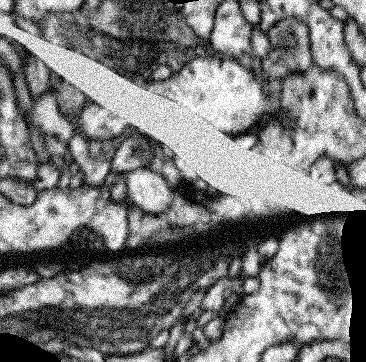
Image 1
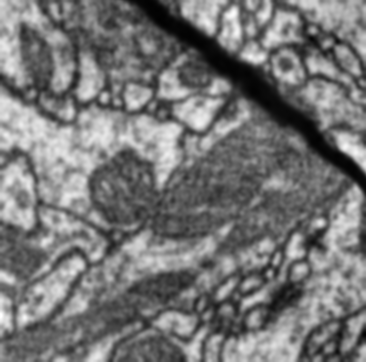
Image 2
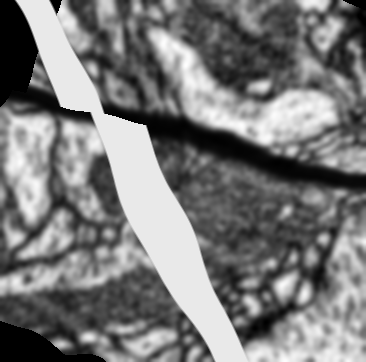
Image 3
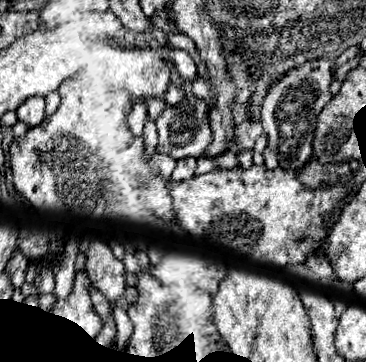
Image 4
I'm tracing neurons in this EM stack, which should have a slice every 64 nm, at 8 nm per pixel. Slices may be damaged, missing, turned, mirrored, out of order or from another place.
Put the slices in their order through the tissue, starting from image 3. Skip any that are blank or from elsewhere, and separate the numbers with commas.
3, 1, 2, 4

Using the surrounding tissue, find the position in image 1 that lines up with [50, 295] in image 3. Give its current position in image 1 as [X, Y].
[38, 308]

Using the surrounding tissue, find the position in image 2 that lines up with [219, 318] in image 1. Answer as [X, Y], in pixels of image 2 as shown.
[263, 302]

